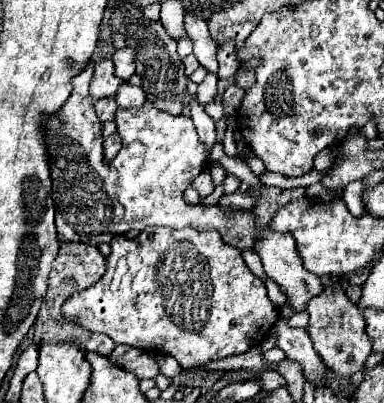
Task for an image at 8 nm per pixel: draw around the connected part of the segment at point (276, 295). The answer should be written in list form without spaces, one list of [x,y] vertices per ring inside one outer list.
[[[268,277],[267,280],[265,281],[265,285],[267,287],[268,296],[270,300],[273,302],[273,304],[277,308],[282,307],[283,304],[286,302],[287,297],[281,291],[279,285],[275,283],[270,277]]]

